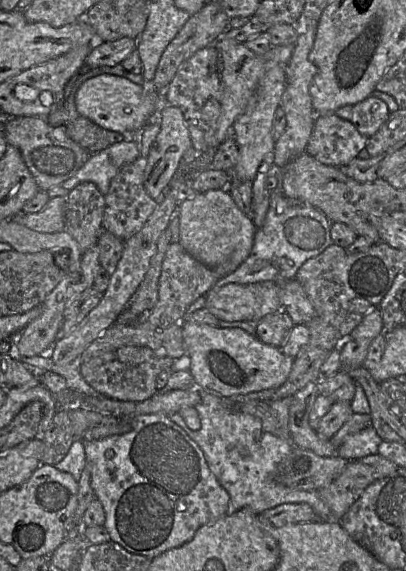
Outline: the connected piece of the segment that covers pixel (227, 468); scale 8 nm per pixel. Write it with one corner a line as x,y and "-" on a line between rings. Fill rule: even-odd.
267,389
235,398
223,399
217,394
201,392
201,402
194,408
201,420
199,430
190,430
178,414
167,416
181,427
188,437
202,449
210,470
230,496
231,511
248,508
260,515
284,503
309,504
325,522
336,522
327,504
321,499
318,490
296,490
273,480
273,472
284,459
290,456
294,446
291,440
266,432
261,421
248,413
231,409
229,401
270,401
276,389

